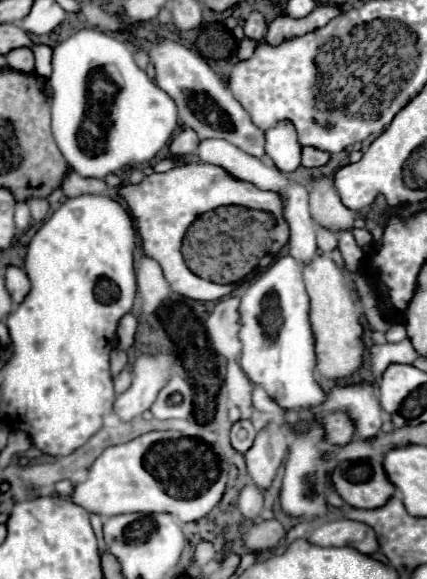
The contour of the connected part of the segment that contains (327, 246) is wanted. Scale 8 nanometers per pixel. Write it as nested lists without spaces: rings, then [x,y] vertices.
[[[317,229],[317,243],[321,253],[333,253],[337,249],[337,235],[329,233],[329,229]]]

